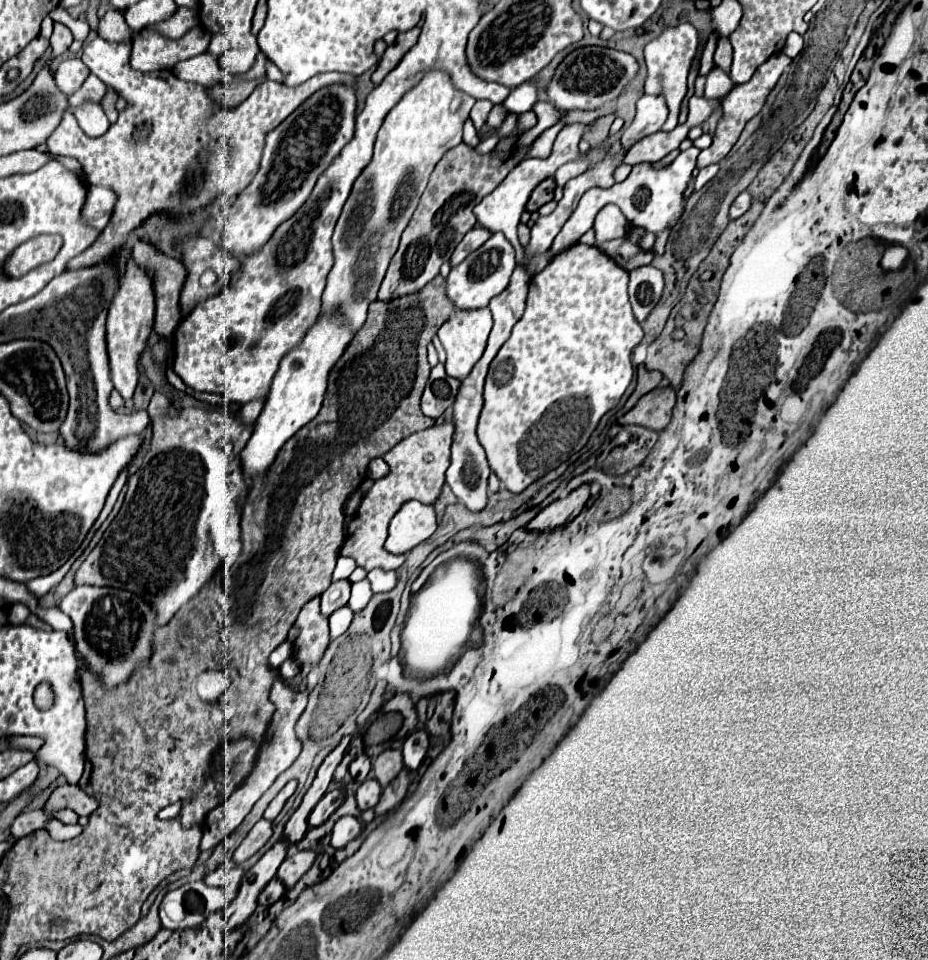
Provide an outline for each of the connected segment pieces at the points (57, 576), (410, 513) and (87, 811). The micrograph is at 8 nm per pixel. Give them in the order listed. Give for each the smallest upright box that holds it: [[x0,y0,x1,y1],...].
[[27,563,71,597],[385,501,437,555],[45,785,99,815]]

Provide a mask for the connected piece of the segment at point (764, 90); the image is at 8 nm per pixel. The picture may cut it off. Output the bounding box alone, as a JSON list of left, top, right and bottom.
[697,53,791,169]

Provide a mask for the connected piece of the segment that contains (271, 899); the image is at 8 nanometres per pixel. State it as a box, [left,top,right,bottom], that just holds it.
[259,879,287,907]

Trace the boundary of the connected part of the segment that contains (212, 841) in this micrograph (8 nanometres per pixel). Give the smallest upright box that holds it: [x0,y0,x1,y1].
[201,683,307,851]

